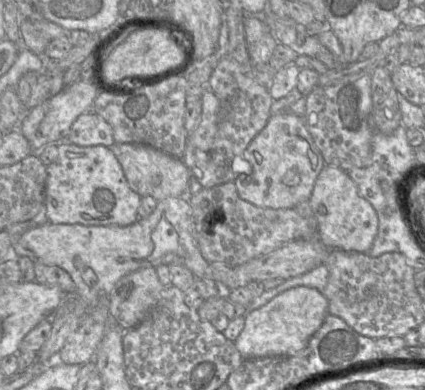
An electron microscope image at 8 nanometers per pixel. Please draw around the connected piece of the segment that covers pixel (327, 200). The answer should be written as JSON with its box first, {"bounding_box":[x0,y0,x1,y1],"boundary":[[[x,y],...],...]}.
{"bounding_box":[309,165,378,253],"boundary":[[[325,165],[316,179],[309,203],[317,221],[317,237],[327,248],[359,253],[366,253],[371,248],[378,232],[378,215],[372,205],[360,195],[346,171]]]}

